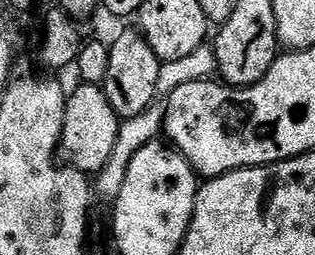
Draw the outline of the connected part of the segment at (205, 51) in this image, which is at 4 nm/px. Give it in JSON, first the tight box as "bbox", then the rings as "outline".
{"bbox":[94,46,216,198],"outline":[[[212,46],[193,50],[187,58],[178,58],[178,62],[161,63],[160,73],[158,74],[158,90],[156,91],[157,100],[150,102],[150,106],[146,106],[146,110],[142,110],[142,114],[121,123],[118,138],[114,141],[114,150],[110,153],[110,160],[106,162],[106,166],[94,180],[94,188],[99,195],[101,192],[102,195],[108,196],[108,198],[116,197],[122,190],[126,170],[130,168],[130,158],[134,158],[134,154],[138,154],[138,150],[142,150],[142,146],[153,143],[161,135],[164,126],[164,115],[168,109],[167,103],[165,103],[168,95],[174,90],[178,90],[178,86],[186,86],[186,82],[207,80],[216,71],[215,50]]]}

